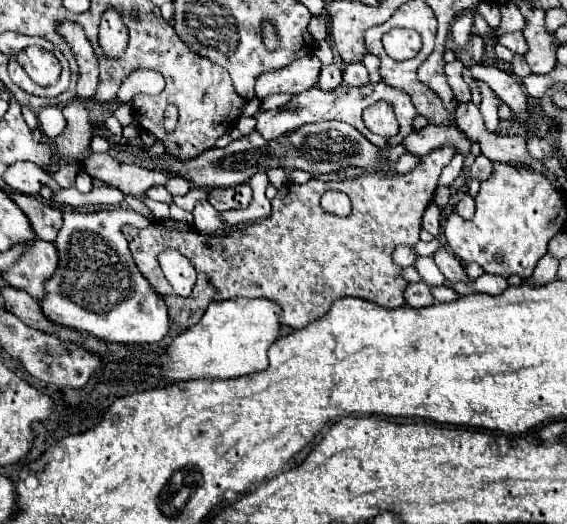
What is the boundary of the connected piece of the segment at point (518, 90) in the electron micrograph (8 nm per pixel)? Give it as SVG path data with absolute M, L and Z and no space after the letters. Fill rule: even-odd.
M473 65L471 75L475 79L487 83L493 89L493 93L511 107L511 111L515 115L527 111L527 99L523 95L523 87L509 73L497 69L493 65Z

